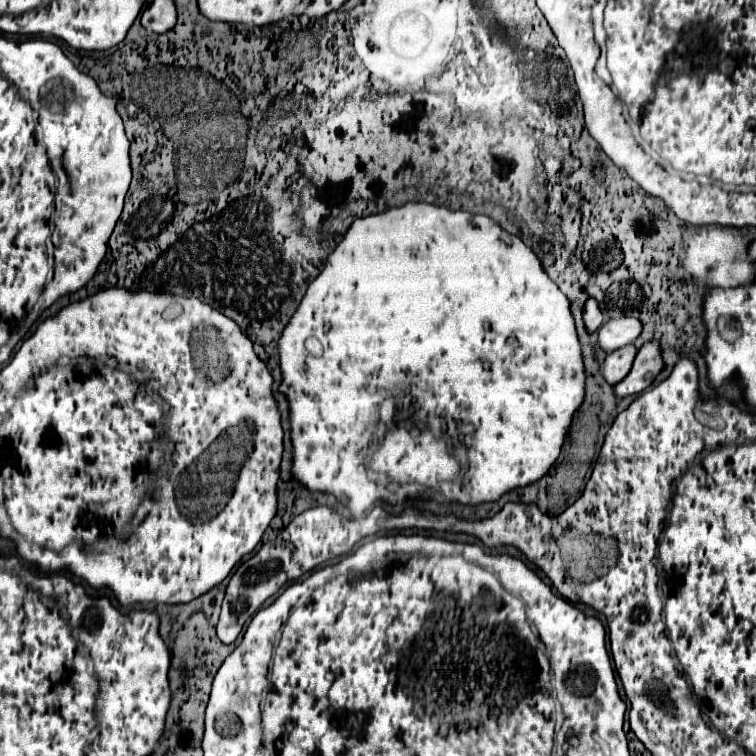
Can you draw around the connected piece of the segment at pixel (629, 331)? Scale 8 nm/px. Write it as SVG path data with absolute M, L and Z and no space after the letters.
M633 317L609 319L601 325L601 329L597 333L599 333L599 347L605 353L611 353L619 347L633 343L641 333L641 323Z

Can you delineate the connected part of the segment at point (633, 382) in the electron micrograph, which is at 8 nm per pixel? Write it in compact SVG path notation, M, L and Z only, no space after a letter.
M649 341L647 345L643 345L637 351L637 357L633 361L631 371L627 373L627 377L623 381L619 381L617 385L613 385L613 393L617 393L617 397L631 397L641 393L643 389L647 389L653 379L657 377L657 373L663 369L663 359L661 359L661 351L657 341Z

